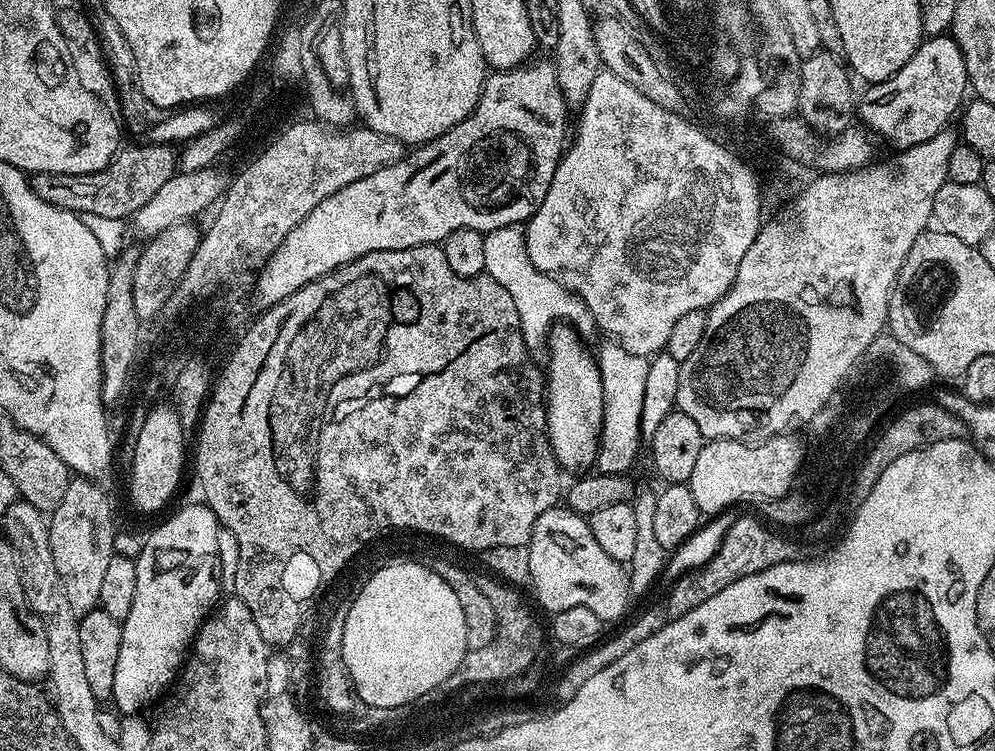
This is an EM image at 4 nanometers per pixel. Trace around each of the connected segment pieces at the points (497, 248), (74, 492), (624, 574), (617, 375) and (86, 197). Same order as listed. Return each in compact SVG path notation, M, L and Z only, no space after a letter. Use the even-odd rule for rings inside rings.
M519 227L499 228L487 233L484 238L486 246L486 266L484 272L498 286L510 293L514 307L518 309L518 322L524 335L526 346L530 350L543 349L559 316L565 316L565 321L574 322L574 327L581 337L588 338L591 332L597 331L596 319L588 313L581 300L569 293L568 289L555 278L549 278L539 272L530 262L528 251L524 245L524 237ZM576 320L576 321L572 321Z
M83 478L69 479L66 495L50 514L48 533L50 550L54 554L54 566L66 590L70 610L76 617L85 616L91 608L97 607L102 594L102 581L110 558L114 555L114 538L118 525L112 521L112 504L99 483Z
M557 506L546 510L538 522L534 522L534 530L530 542L526 545L530 554L531 591L536 592L536 600L548 611L555 614L562 610L570 610L570 606L586 606L586 610L594 610L598 618L605 622L625 619L624 611L628 608L630 591L628 586L628 572L621 561L610 558L590 530L588 520L580 514L573 512L567 506Z
M611 338L603 342L605 344L601 346L596 357L602 378L604 425L600 431L600 450L596 454L595 467L606 476L623 476L631 473L631 468L640 456L642 402L646 399L649 357L632 354Z
M143 143L142 146L119 149L111 163L94 173L58 174L57 172L35 173L30 180L38 198L58 206L67 212L101 215L102 218L126 220L150 202L159 187L175 175L178 168L178 154L166 144Z

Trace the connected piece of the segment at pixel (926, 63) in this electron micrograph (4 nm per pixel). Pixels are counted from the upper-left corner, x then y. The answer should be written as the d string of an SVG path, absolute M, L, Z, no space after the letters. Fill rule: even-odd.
M943 34L938 36L928 36L923 42L916 47L916 53L910 58L910 62L906 62L906 66L902 66L902 70L898 70L893 74L888 80L883 80L877 84L865 87L864 97L861 95L858 100L858 120L861 125L869 133L877 134L876 132L881 132L890 143L896 147L896 150L903 150L909 148L910 146L918 146L918 142L926 142L929 138L934 138L934 134L945 131L949 127L948 124L954 117L961 111L962 105L965 103L966 95L964 96L964 91L967 93L969 91L970 85L968 83L968 75L966 74L966 58L962 58L962 50L958 50L958 42L953 40L951 35Z

